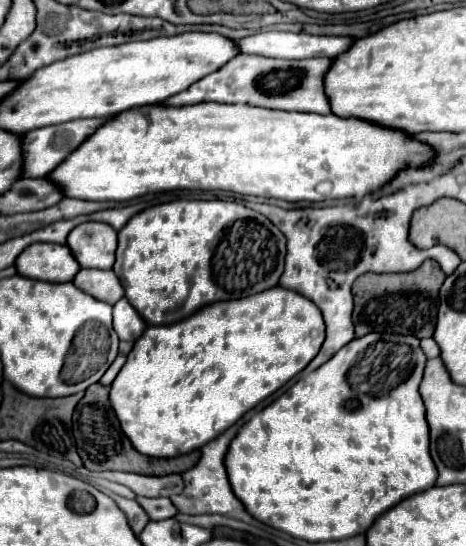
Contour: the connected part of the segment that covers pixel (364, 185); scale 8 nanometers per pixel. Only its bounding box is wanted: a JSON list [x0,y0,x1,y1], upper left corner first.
[50,102,434,202]

